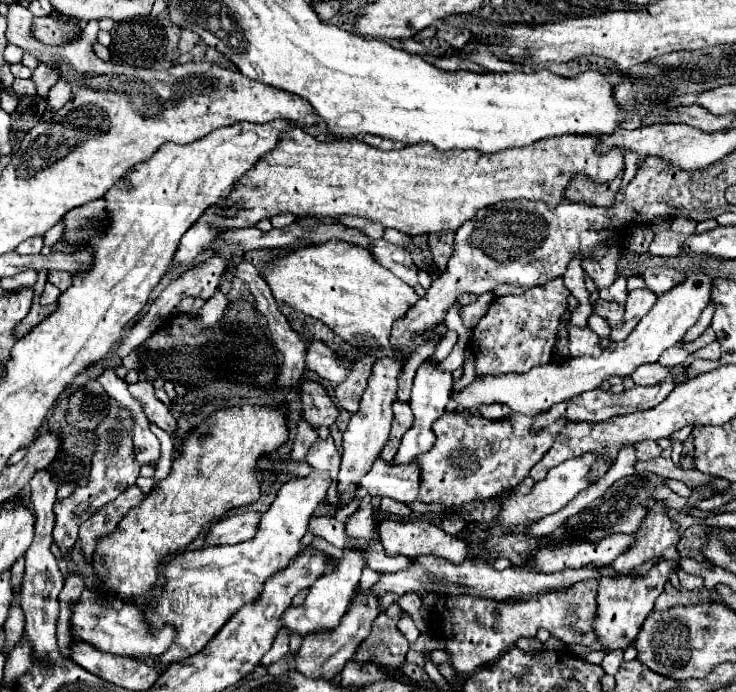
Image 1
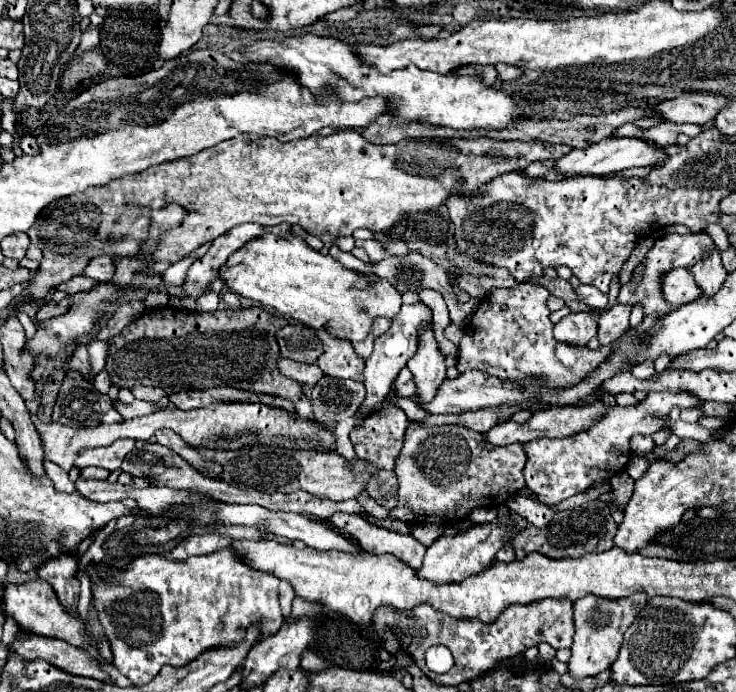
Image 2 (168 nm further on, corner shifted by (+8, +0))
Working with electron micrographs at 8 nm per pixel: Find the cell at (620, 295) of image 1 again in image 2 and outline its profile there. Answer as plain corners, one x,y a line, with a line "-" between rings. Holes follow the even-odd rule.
578,286
576,290
578,300
582,300
588,306
596,306
596,308
604,308
608,304
608,294
602,294
598,288
594,286

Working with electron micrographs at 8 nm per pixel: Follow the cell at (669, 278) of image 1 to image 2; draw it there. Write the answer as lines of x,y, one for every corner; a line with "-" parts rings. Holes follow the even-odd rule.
686,268
672,270
662,280
664,298
672,308
680,308
682,304
694,302
702,296
702,290
698,290
698,284
694,282
694,276

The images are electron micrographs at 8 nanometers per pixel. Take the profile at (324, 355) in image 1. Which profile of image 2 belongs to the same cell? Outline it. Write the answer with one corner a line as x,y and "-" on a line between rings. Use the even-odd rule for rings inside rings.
288,358
278,360
278,370
280,370
280,374
296,380
298,384
316,384
322,378
322,370
316,364
308,366
308,364
288,360

